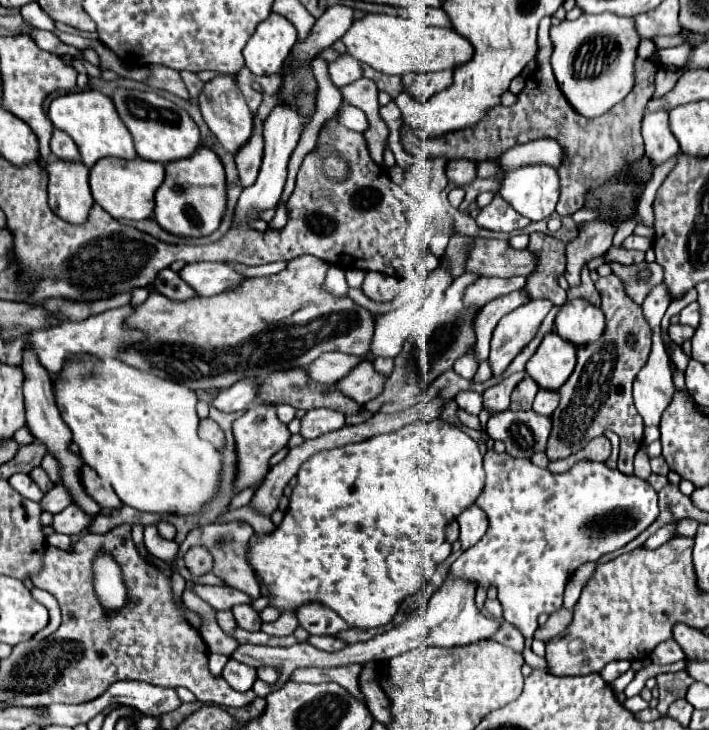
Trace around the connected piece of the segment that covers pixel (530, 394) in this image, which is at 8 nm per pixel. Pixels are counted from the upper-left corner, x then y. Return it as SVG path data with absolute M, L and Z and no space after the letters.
M525 376L521 380L521 384L513 390L513 394L511 394L511 406L509 408L511 410L529 410L531 402L533 402L533 398L537 394L537 390L539 390L537 382L533 382L533 378Z

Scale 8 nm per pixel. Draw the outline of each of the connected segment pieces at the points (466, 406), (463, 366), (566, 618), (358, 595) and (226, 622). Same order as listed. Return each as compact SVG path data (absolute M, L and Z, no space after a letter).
M465 390L465 392L459 392L455 396L455 402L459 408L471 412L471 414L479 414L483 410L483 398L479 392L475 390Z
M473 344L461 358L457 358L453 370L455 370L459 376L471 380L471 378L475 376L475 372L477 372L477 366L479 366L479 362L477 362L477 356L475 356L475 344Z
M567 608L555 610L553 614L549 614L547 622L545 622L543 626L539 626L539 628L537 628L535 638L537 638L537 640L547 642L547 640L551 640L553 636L559 636L559 634L569 626L569 622L571 622L571 620L573 620L573 610L567 610Z
M435 418L433 422L413 422L401 430L389 432L389 434L379 434L369 440L357 442L357 444L347 444L339 446L333 450L323 450L313 454L299 470L297 474L299 482L293 488L293 494L289 496L289 508L283 518L283 522L271 532L269 536L253 536L249 542L249 562L255 570L255 574L267 584L269 594L273 596L271 604L277 606L281 612L291 608L297 610L305 602L321 602L335 610L349 626L353 628L377 628L385 626L393 620L397 614L397 608L403 598L419 592L427 584L435 572L436 567L441 564L433 560L433 552L445 542L445 528L449 522L453 522L463 510L473 506L477 498L481 496L481 490L485 488L485 470L483 470L483 454L479 452L477 442L459 430L457 426L443 422L441 418Z
M225 610L225 612L217 612L217 624L221 626L221 630L225 634L233 634L237 630L237 620L233 618L233 612L231 610Z

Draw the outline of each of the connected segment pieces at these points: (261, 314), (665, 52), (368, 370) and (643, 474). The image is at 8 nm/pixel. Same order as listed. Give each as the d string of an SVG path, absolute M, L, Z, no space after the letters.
M303 254L293 258L293 262L287 262L287 266L279 274L245 278L239 286L209 298L197 296L185 302L173 302L163 294L149 292L149 298L135 308L133 316L127 318L129 326L145 330L149 338L141 342L141 346L137 344L125 354L121 354L119 360L159 378L183 384L191 390L223 390L233 386L241 378L265 376L275 370L309 366L315 358L325 352L339 350L363 358L373 342L375 320L365 308L355 304L351 298L335 298L321 290L327 270L327 262Z
M673 46L673 48L657 48L655 54L661 58L661 64L675 64L679 68L685 66L691 46Z
M361 360L359 366L355 366L343 380L337 382L337 386L345 396L353 398L357 404L365 404L377 398L377 394L381 394L385 382L387 376L377 372L373 362Z
M639 450L639 452L637 452L635 472L637 472L637 476L639 476L639 478L643 478L643 480L647 480L647 478L649 478L649 474L651 474L651 468L649 468L649 458L647 458L647 454L645 454L643 450Z

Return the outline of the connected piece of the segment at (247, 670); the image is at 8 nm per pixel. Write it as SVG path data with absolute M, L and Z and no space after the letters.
M229 658L229 662L225 664L221 676L239 692L245 692L245 690L251 690L255 678L257 678L257 672L251 668L251 666L245 666L233 658Z

